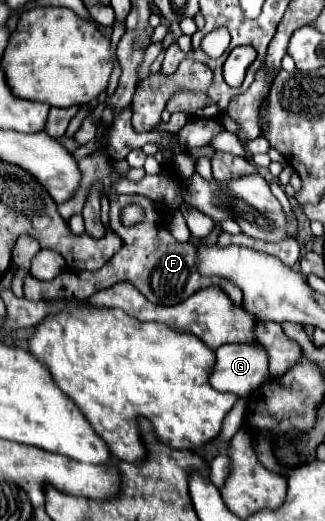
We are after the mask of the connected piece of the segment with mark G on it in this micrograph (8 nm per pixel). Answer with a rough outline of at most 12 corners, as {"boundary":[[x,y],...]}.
{"boundary":[[224,345],[208,383],[248,397],[268,373],[266,349]]}

